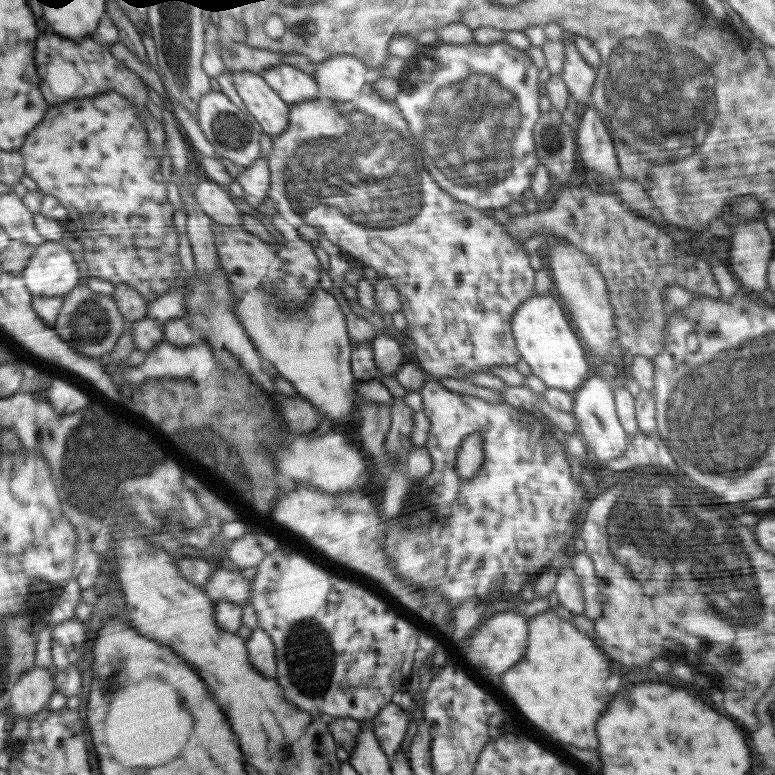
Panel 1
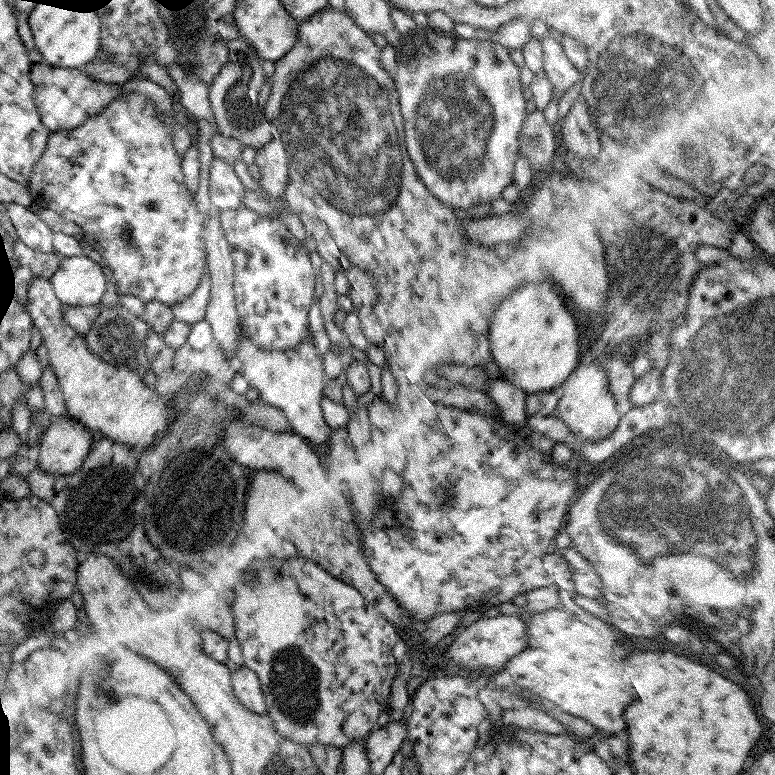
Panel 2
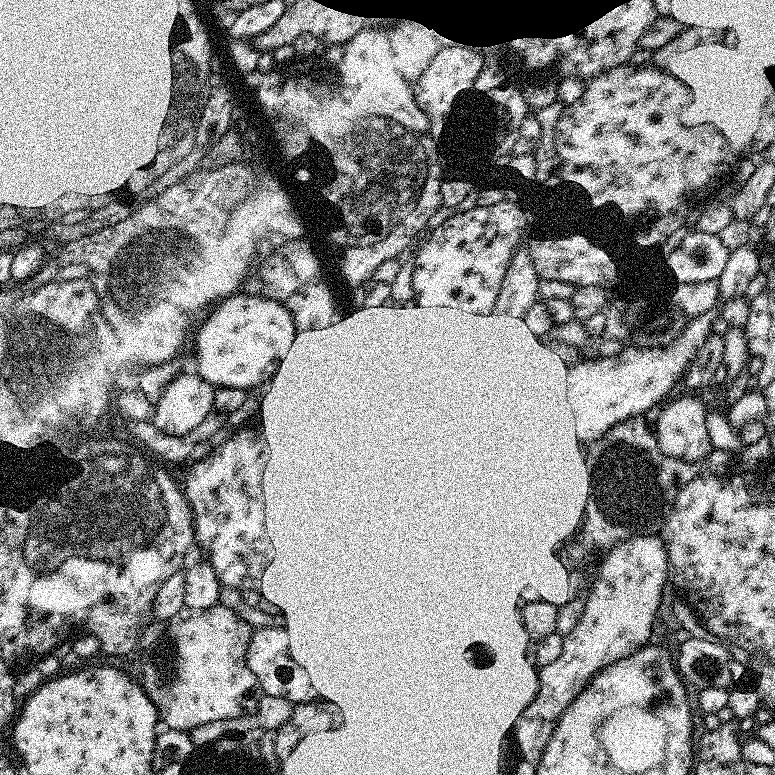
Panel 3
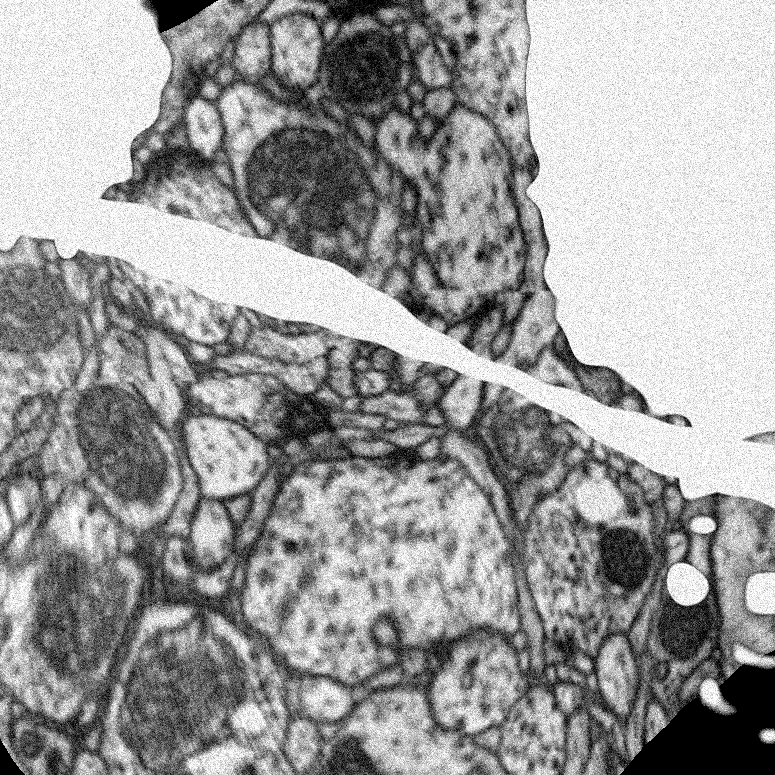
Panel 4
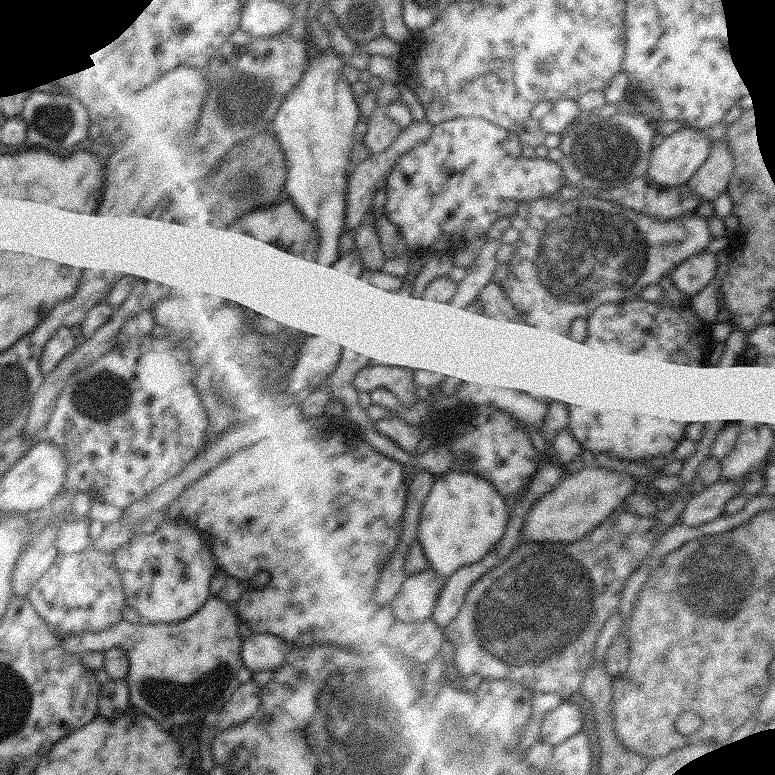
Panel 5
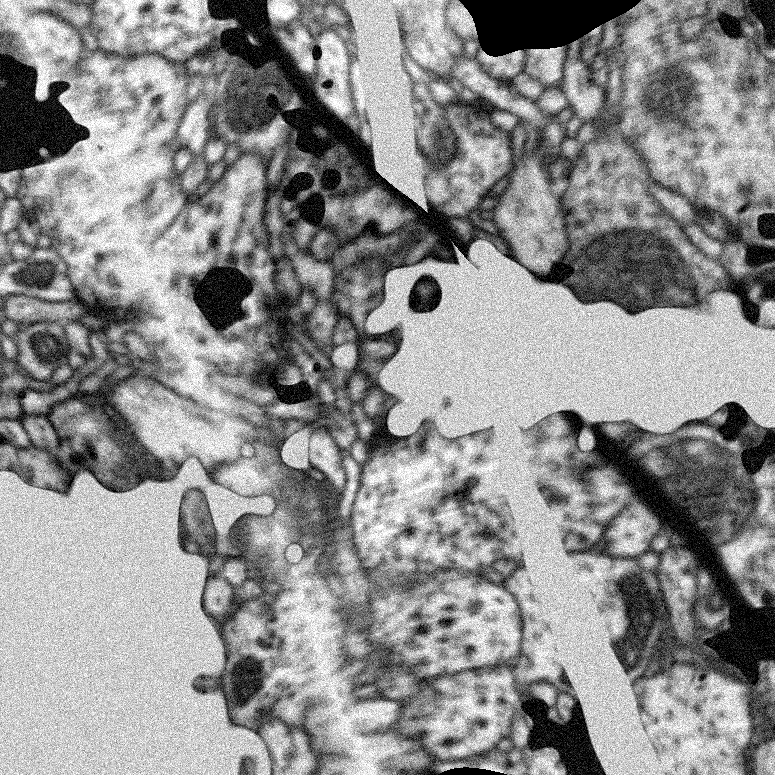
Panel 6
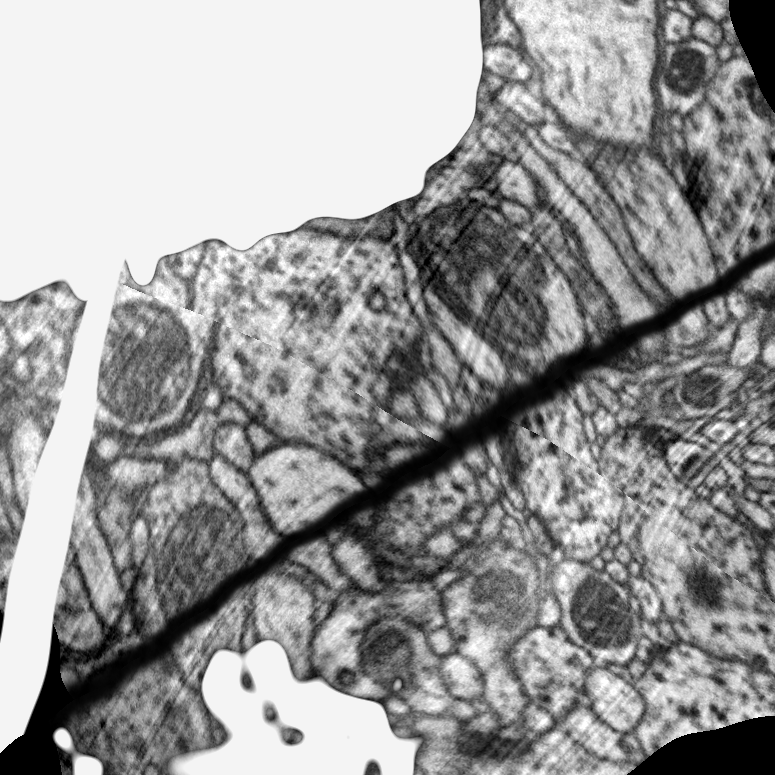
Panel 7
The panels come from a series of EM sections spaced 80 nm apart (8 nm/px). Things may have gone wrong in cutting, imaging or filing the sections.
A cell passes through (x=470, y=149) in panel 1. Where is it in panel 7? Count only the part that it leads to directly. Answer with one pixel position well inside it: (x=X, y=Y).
(x=335, y=642)

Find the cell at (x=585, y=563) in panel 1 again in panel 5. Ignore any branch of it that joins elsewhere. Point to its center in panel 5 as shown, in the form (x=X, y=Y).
(x=245, y=701)

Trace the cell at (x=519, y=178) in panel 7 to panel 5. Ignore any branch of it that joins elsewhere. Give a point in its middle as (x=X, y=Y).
(x=176, y=312)

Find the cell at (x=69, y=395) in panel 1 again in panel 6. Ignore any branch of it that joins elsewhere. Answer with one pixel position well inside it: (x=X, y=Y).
(x=42, y=433)

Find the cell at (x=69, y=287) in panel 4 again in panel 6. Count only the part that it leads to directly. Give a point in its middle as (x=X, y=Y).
(x=589, y=101)

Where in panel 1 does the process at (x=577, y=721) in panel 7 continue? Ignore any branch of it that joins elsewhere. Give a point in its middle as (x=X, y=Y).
(x=291, y=85)

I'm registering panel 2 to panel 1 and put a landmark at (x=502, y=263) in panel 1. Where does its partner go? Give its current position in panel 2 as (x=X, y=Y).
(x=476, y=272)

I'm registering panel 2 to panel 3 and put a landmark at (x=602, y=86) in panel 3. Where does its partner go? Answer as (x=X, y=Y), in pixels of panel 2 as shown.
(x=145, y=104)

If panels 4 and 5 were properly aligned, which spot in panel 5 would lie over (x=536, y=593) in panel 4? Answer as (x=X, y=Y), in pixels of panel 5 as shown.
(x=154, y=485)

